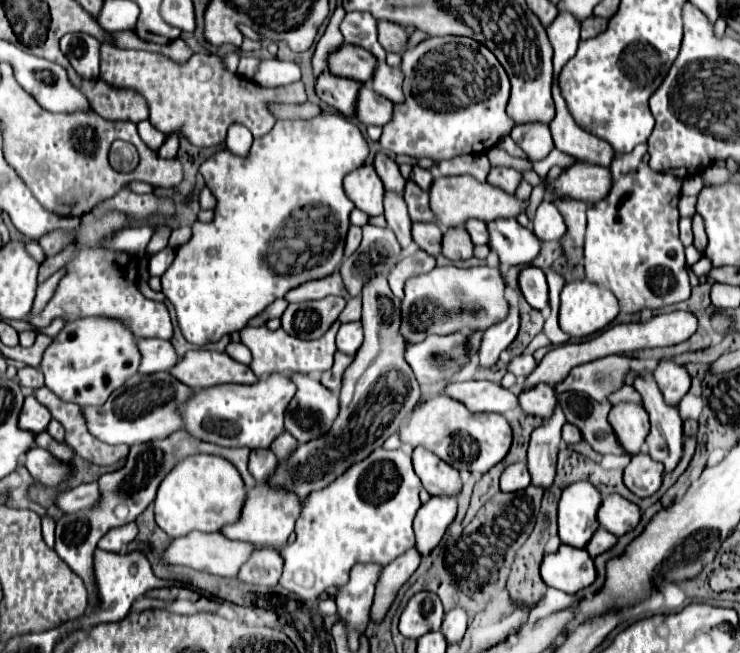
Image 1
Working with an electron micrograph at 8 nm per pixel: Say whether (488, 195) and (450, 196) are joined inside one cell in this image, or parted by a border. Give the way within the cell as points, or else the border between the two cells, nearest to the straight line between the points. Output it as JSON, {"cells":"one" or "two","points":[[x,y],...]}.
{"cells":"one","points":[[469,193]]}

